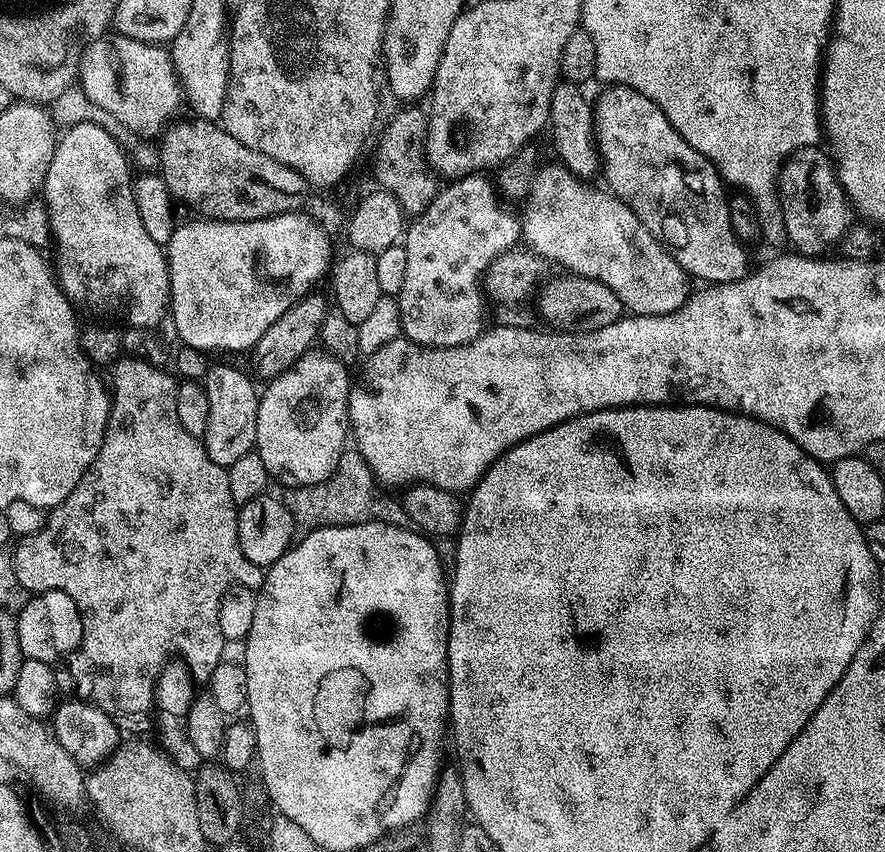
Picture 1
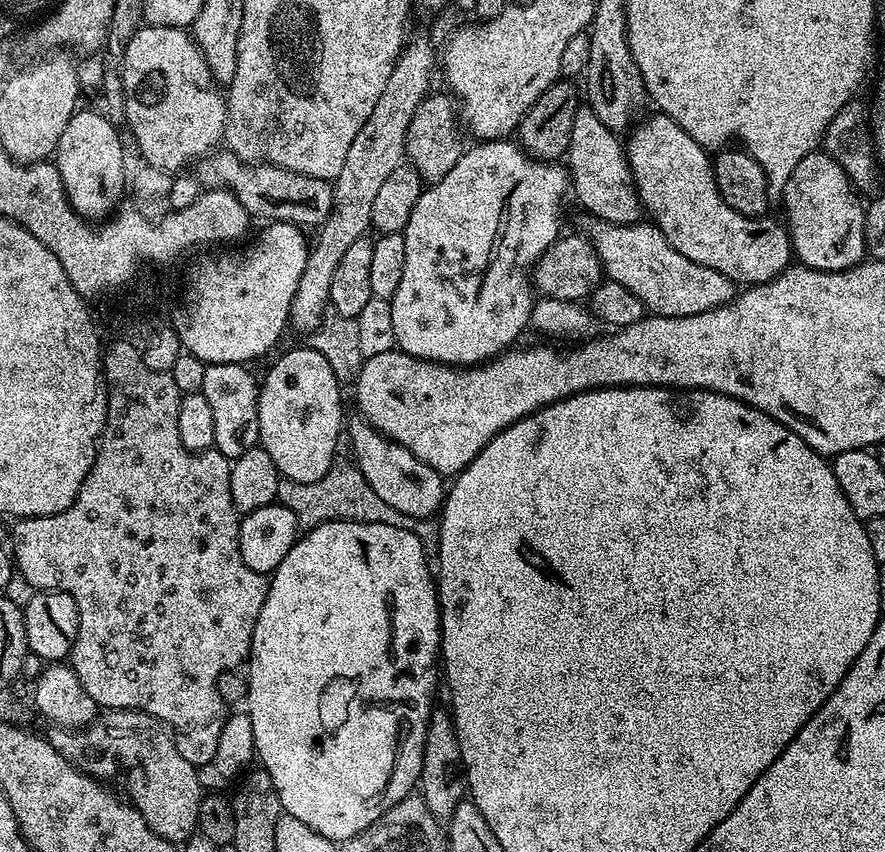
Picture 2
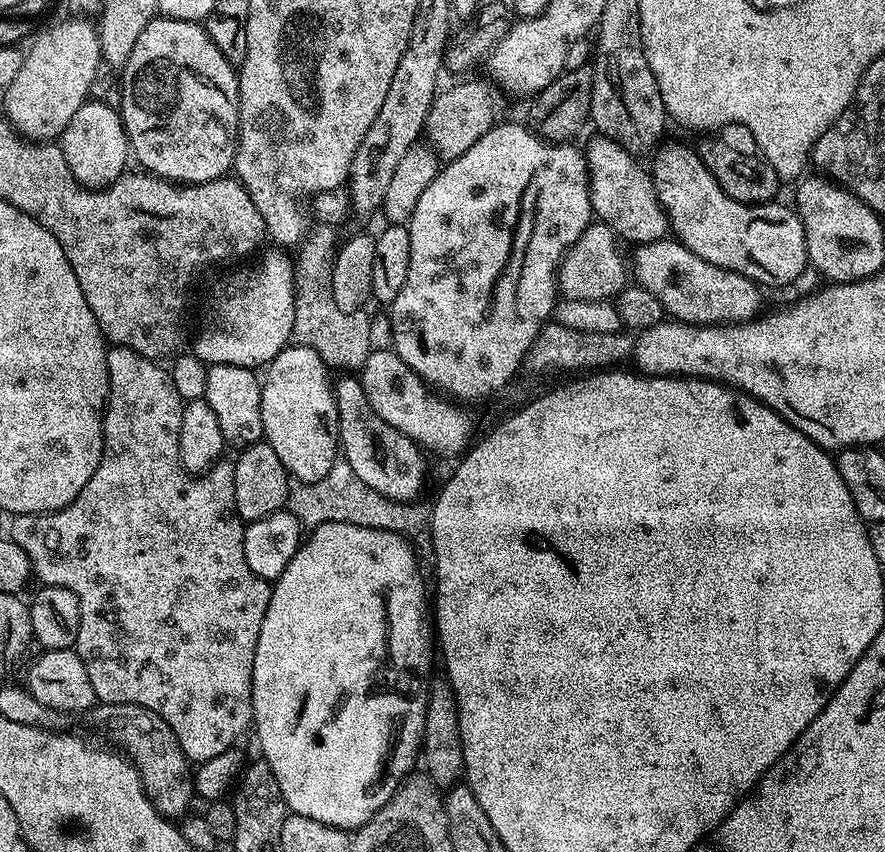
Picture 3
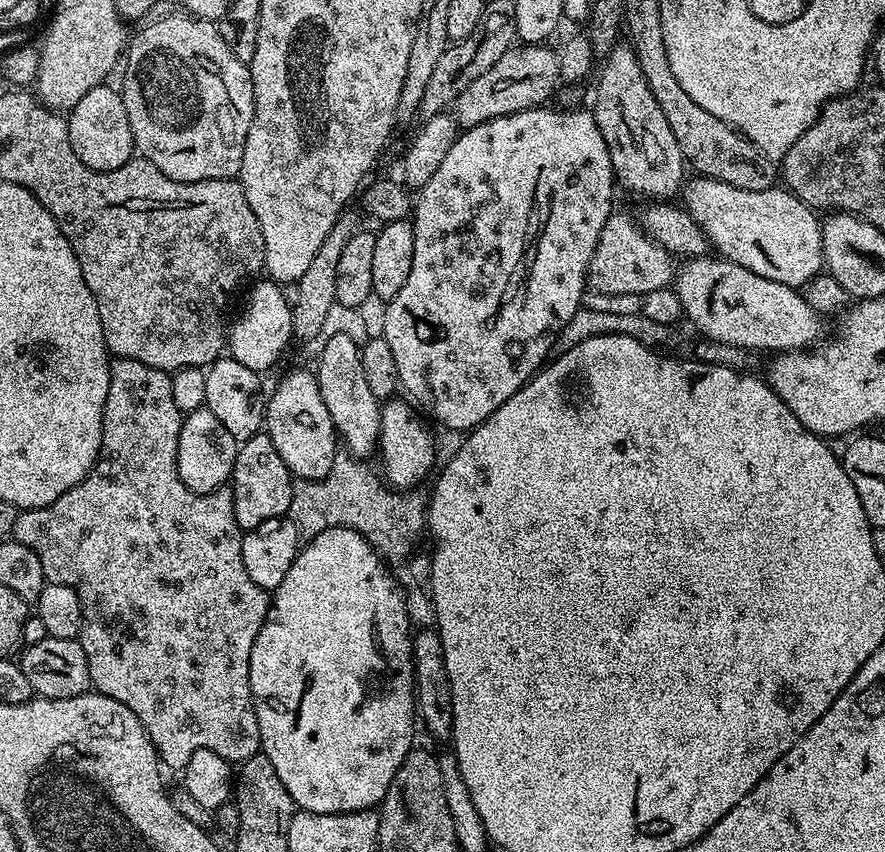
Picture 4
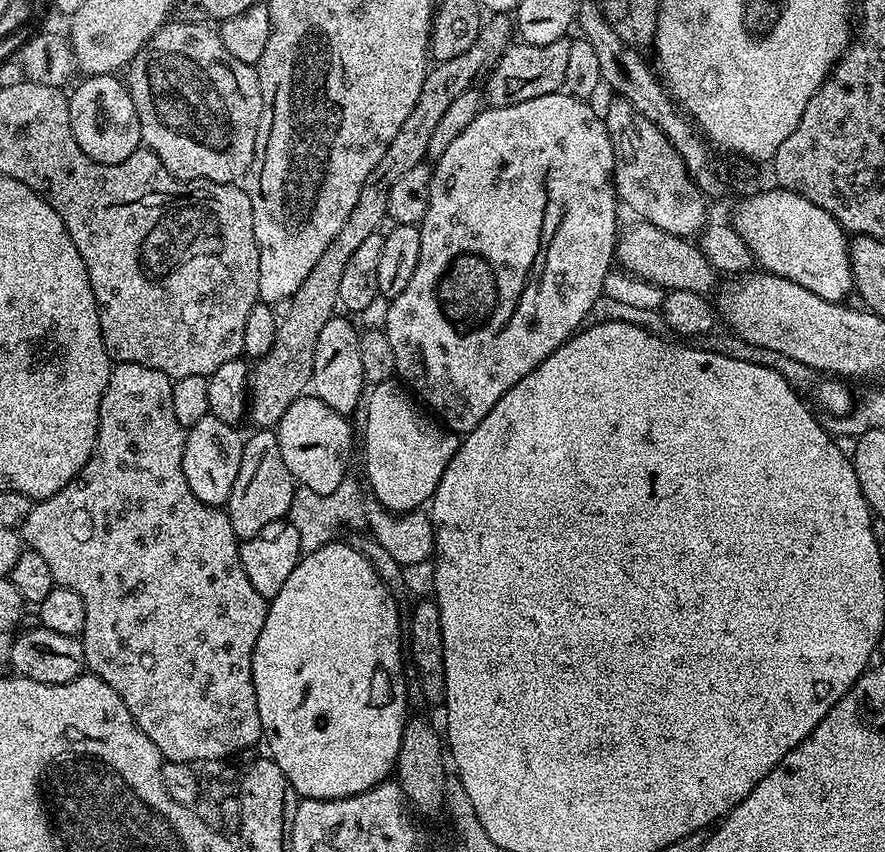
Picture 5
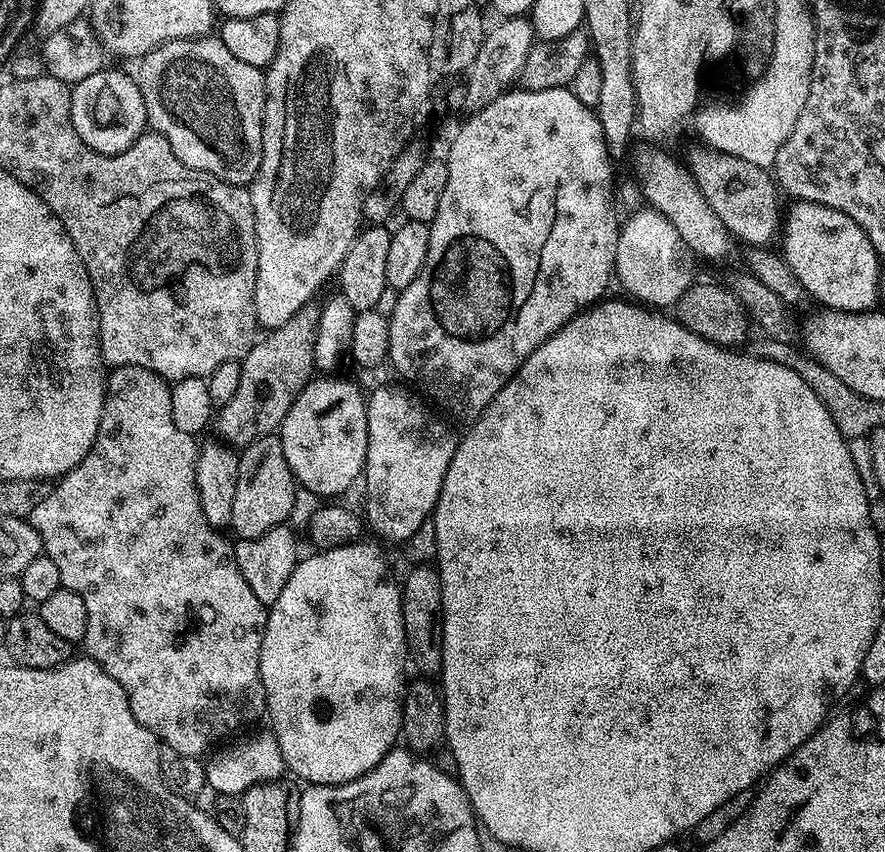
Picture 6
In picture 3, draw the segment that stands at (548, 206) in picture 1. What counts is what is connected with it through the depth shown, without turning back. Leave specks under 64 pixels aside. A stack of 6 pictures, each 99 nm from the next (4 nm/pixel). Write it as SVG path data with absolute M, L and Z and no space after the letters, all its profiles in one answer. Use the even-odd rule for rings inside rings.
M675 238L639 245L635 249L634 280L639 287L650 290L662 302L665 313L681 324L729 326L747 324L760 312L761 285L737 272L714 266Z

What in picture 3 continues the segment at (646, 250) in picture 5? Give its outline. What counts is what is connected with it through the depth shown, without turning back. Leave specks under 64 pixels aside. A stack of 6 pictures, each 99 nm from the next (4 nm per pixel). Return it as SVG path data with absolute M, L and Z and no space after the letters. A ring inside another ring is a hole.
M593 222L586 226L578 242L572 244L558 264L558 292L565 300L578 302L611 301L630 284L630 264L620 253L621 241L610 226Z

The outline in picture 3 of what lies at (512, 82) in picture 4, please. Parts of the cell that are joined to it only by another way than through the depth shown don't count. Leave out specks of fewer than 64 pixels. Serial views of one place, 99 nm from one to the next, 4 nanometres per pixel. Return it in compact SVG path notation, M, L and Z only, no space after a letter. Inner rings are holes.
M472 78L461 79L464 80L461 84L452 84L445 92L444 89L437 91L436 101L428 111L426 136L444 162L456 160L466 154L466 150L470 150L470 146L474 146L474 142L482 138L482 134L496 127L503 117L500 116L504 112L504 96L499 92L501 89L495 83L492 85L484 80L468 79Z

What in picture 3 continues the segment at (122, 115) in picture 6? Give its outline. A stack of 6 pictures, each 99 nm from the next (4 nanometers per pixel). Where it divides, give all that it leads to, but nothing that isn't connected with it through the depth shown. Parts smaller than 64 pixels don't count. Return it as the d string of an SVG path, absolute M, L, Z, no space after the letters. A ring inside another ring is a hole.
M85 102L78 114L70 118L66 130L58 137L58 143L62 154L66 154L66 164L80 184L85 184L87 188L106 188L124 175L129 167L128 135L119 111L113 105L111 108L108 104L92 103Z

